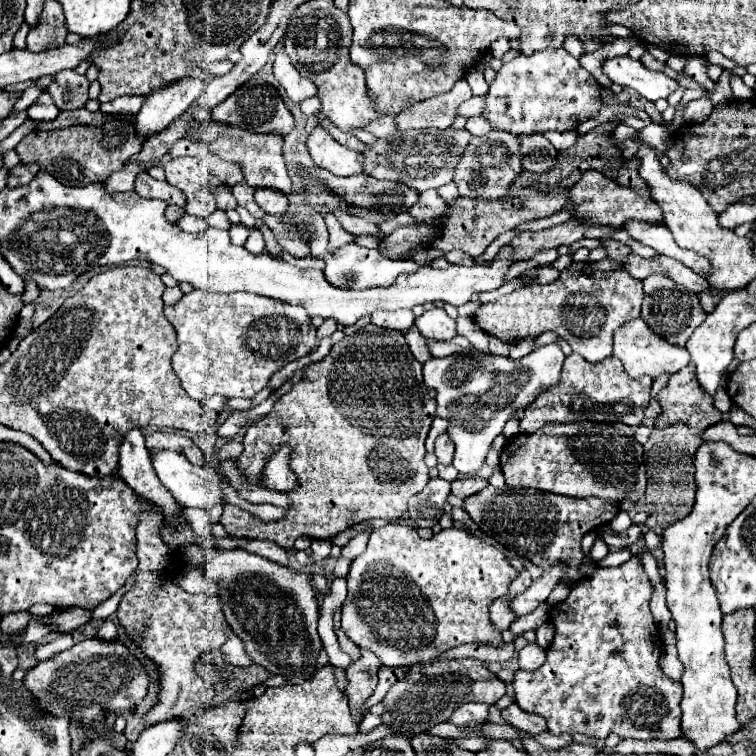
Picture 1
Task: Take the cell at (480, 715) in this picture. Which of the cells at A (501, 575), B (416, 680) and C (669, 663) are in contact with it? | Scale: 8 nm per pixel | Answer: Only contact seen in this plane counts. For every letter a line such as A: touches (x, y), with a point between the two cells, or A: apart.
A: apart
B: touches (467, 702)
C: apart

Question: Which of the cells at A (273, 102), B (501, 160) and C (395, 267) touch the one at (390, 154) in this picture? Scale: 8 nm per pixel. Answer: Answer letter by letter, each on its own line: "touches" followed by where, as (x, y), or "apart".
A: apart
B: touches (460, 159)
C: apart

